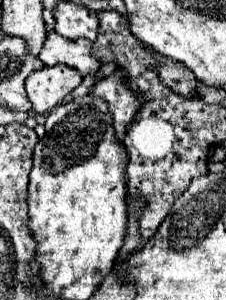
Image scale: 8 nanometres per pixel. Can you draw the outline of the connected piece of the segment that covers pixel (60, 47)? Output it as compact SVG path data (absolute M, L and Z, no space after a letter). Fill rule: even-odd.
M50 31L46 43L40 51L40 59L44 65L68 65L74 67L82 77L96 75L100 69L100 61L92 55L92 41L68 41L58 33Z

